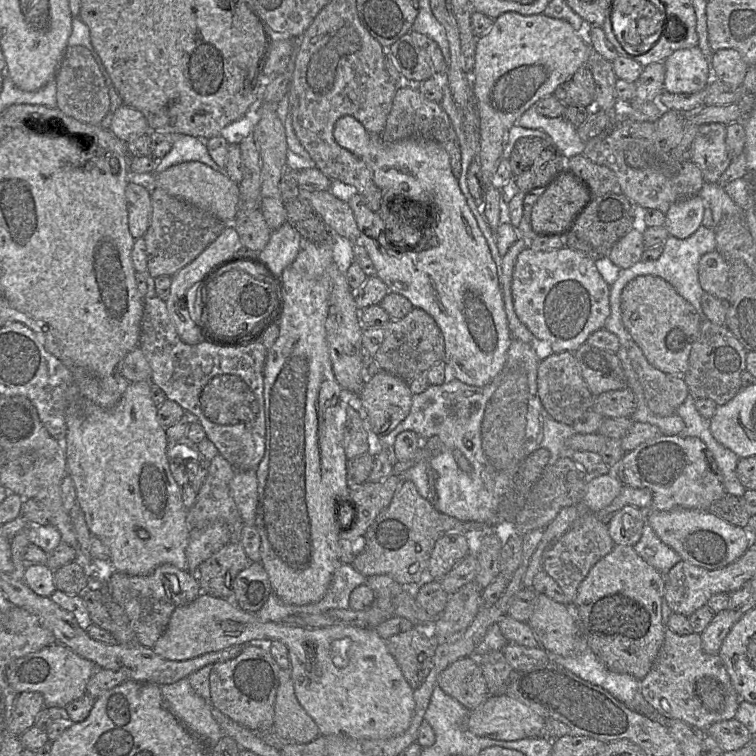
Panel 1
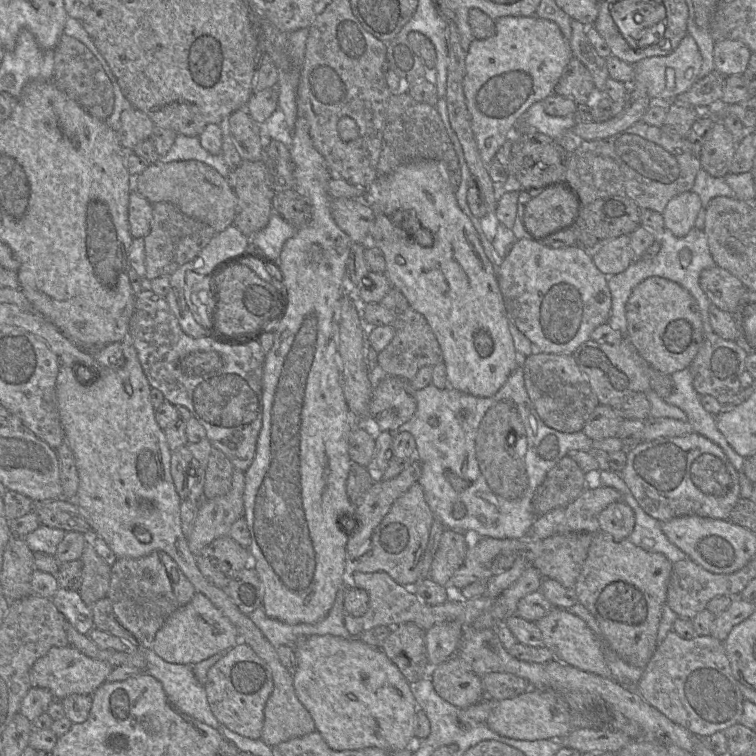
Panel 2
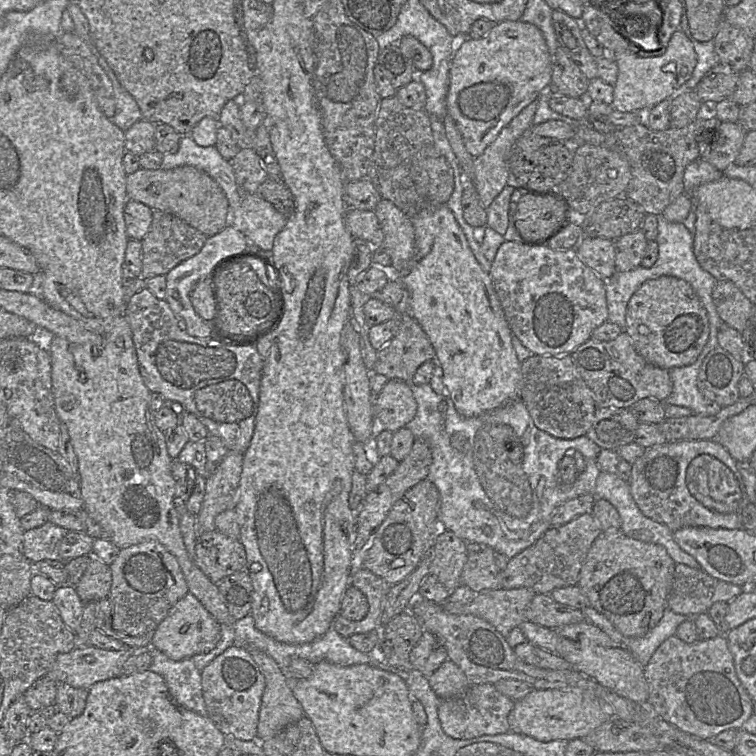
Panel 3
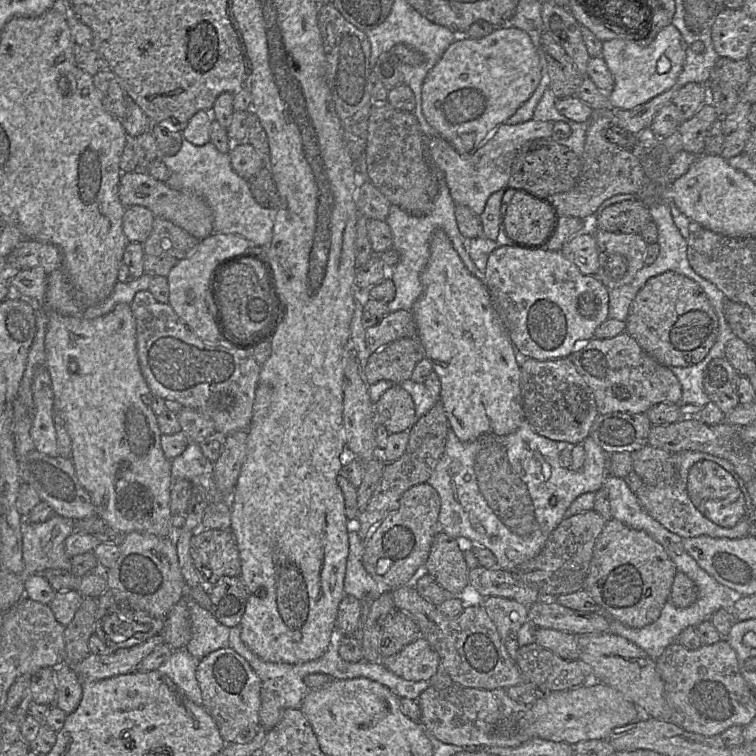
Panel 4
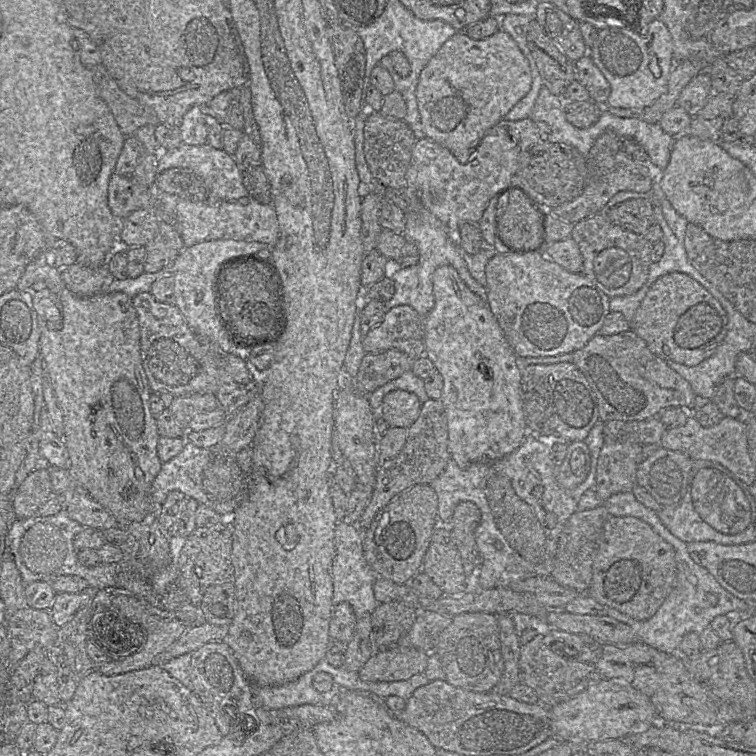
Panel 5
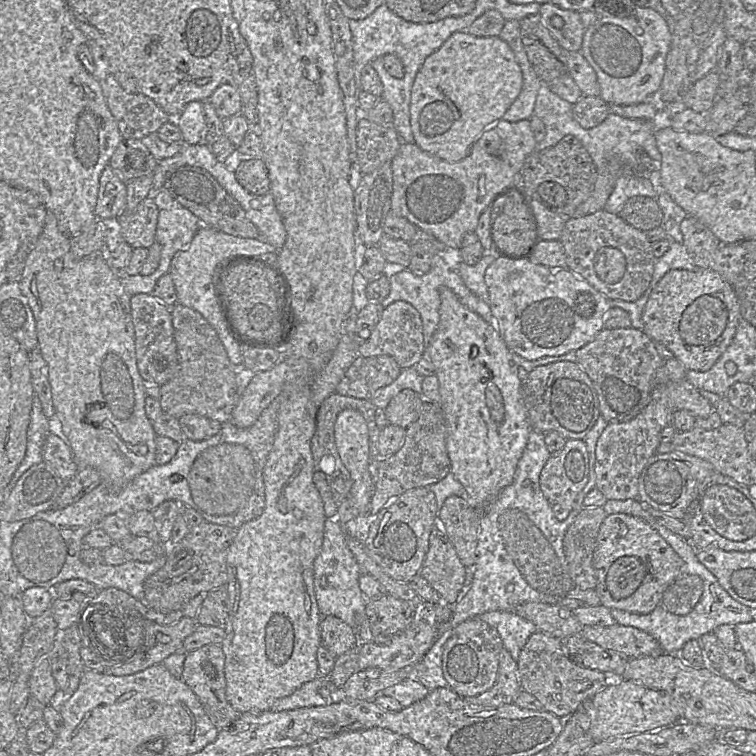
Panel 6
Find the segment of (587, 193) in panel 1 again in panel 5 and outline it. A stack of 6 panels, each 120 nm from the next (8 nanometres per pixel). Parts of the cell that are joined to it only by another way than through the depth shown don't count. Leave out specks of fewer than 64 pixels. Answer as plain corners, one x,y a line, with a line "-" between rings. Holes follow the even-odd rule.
511,187
505,212
497,219
497,236
513,252
534,251
540,244
540,210
521,189

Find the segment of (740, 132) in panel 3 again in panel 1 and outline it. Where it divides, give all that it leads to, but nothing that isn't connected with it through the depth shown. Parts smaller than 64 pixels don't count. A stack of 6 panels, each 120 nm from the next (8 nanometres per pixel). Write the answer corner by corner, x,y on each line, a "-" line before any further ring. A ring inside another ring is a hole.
702,124
691,148
691,159
701,170
704,182
717,183
731,162
726,143
726,125

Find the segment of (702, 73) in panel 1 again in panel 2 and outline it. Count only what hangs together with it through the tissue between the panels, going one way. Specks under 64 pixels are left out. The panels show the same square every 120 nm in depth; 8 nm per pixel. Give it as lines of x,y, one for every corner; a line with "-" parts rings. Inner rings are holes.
687,35
678,47
668,56
653,56
636,62
633,67
635,77
629,85
630,92
634,87
644,87
648,97
656,103
671,103
676,97
689,90
698,80
702,66
702,56
692,36

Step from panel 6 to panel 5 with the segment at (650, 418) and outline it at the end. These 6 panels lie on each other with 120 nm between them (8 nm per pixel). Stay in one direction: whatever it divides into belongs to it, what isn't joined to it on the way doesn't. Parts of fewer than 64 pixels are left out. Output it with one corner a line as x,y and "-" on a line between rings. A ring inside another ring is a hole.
604,443
597,463
595,489
602,504
613,494
631,492
637,484
637,470
642,463
639,443

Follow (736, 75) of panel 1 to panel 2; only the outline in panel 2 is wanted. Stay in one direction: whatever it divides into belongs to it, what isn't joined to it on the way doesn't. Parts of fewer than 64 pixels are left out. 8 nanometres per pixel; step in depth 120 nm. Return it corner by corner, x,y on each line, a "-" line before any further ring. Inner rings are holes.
738,40
715,42
713,50
715,70
725,77
743,75
751,53
750,49

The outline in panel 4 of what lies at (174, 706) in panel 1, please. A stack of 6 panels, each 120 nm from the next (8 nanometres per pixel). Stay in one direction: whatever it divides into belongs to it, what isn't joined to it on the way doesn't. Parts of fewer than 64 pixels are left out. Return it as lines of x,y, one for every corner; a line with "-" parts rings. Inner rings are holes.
186,649
174,650
157,670
167,675
189,700
202,705
203,698
195,676
198,661

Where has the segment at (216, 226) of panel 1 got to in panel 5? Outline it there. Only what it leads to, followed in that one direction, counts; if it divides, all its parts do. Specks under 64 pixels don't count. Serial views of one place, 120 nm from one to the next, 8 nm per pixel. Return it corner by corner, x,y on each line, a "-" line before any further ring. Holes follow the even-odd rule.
159,220
155,238
146,246
144,272
154,273
169,268
185,248
178,231
167,222

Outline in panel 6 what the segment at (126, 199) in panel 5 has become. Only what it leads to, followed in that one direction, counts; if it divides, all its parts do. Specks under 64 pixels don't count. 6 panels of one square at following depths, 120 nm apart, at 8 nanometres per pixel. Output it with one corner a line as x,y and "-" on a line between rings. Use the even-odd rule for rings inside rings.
107,164
99,177
95,216
102,220
118,216
126,205
126,184

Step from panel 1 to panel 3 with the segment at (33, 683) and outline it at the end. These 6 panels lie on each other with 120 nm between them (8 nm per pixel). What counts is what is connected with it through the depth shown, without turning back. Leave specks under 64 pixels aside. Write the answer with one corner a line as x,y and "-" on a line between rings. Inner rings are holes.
91,644
77,645
71,651
59,654
46,676
58,684
65,683
88,690
97,682
120,676
124,663
134,652
135,650
129,647
122,650
105,650

